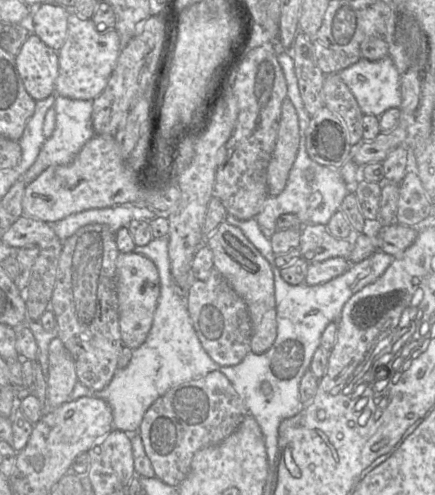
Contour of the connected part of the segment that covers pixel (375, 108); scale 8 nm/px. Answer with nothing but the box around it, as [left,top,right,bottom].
[337,56,402,117]

